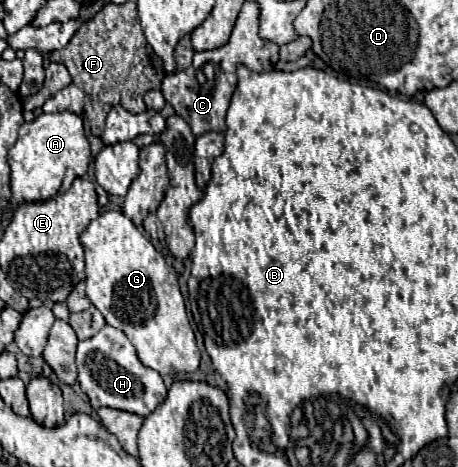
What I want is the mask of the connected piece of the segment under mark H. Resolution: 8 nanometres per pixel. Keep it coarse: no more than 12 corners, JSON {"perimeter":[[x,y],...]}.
{"perimeter":[[112,325],[78,343],[94,409],[148,417],[168,393]]}

